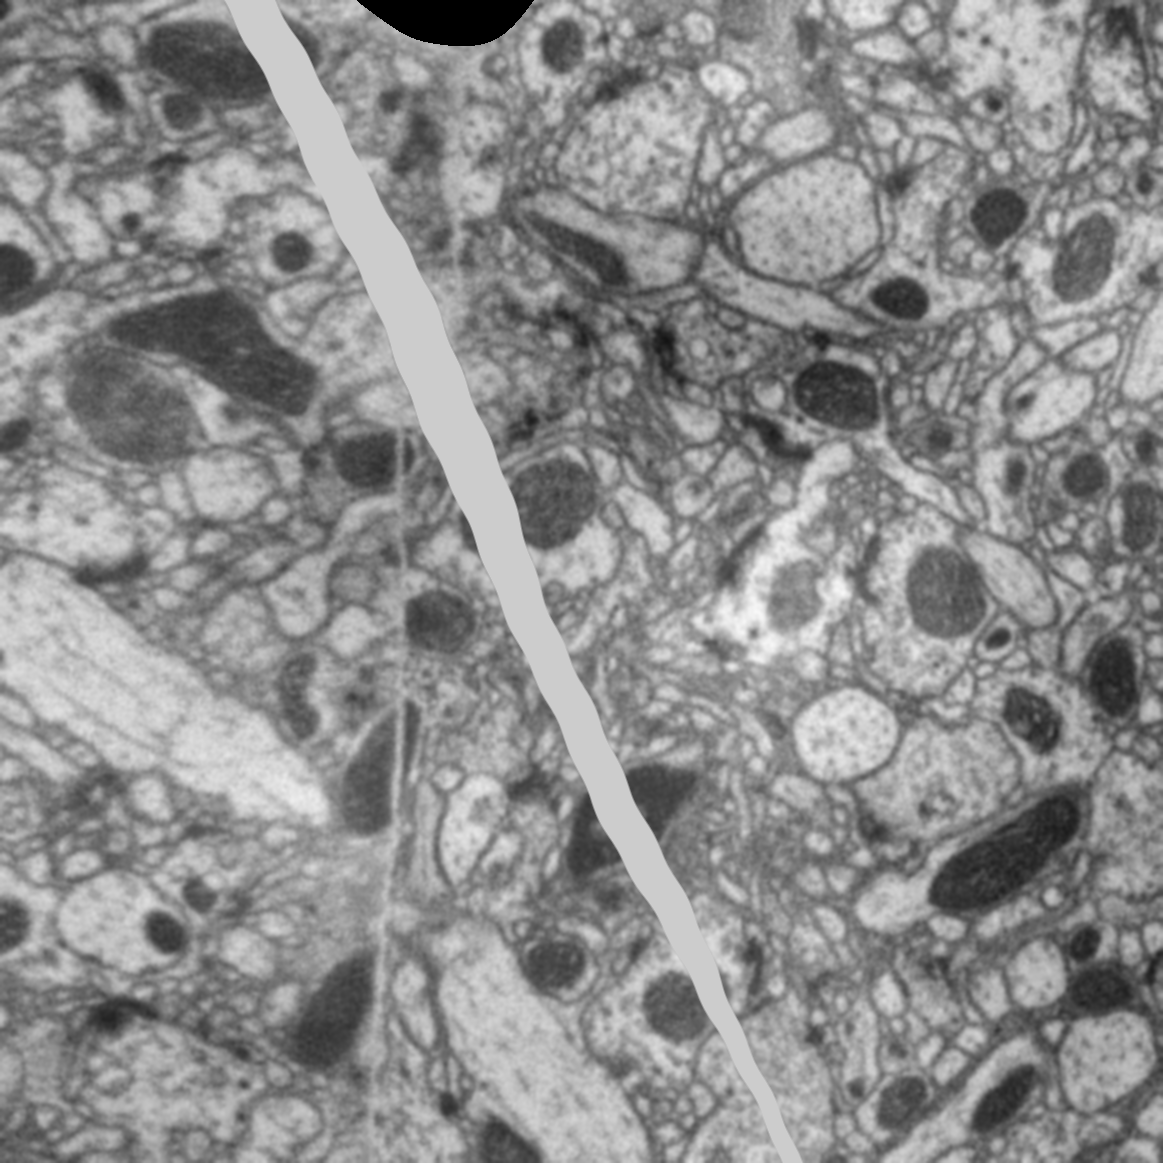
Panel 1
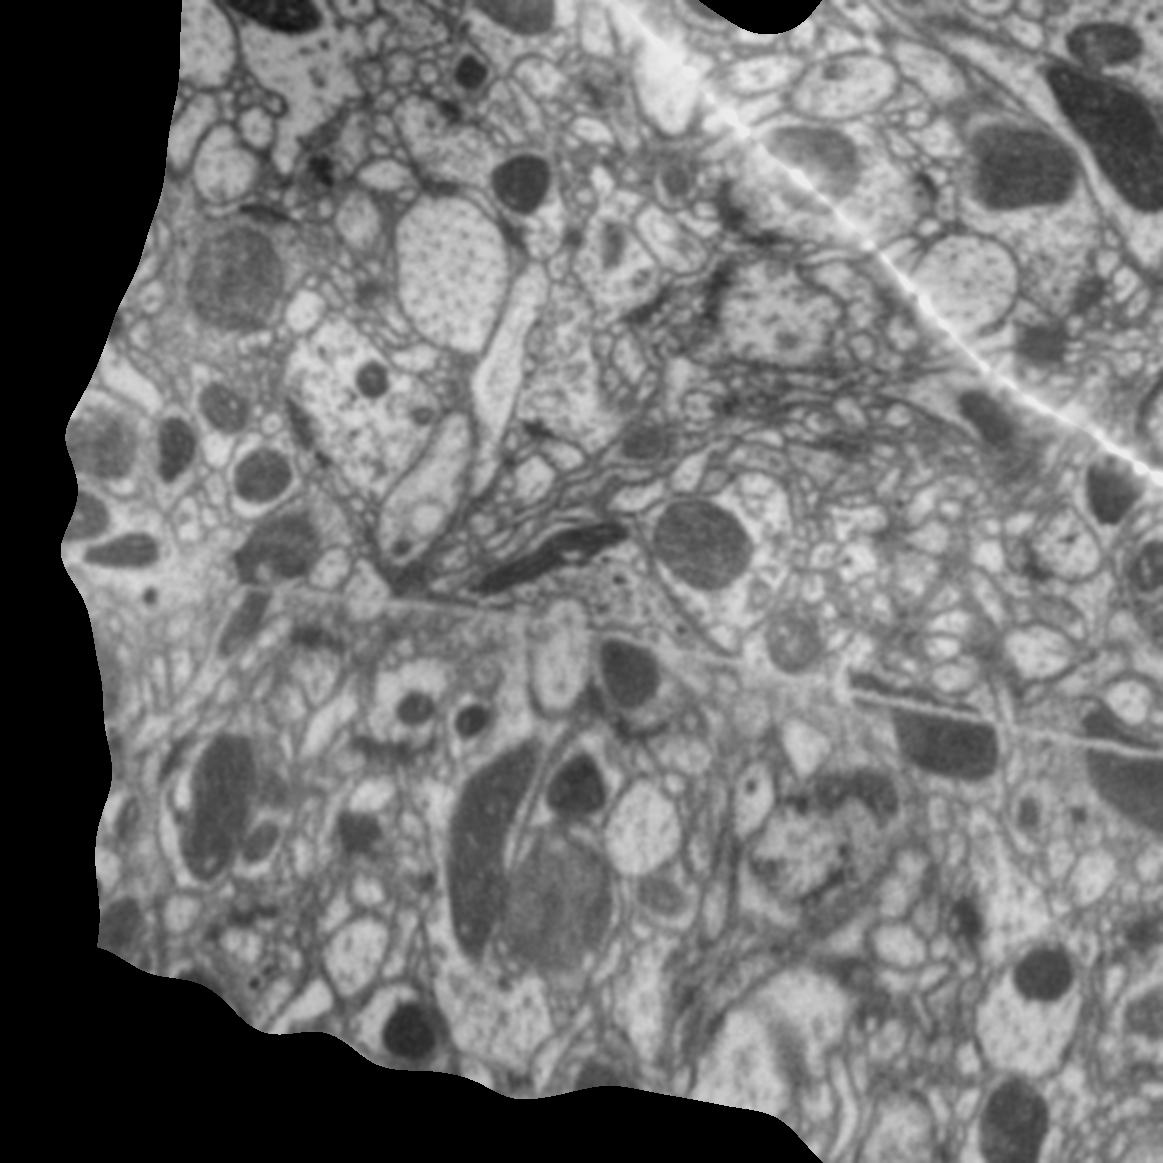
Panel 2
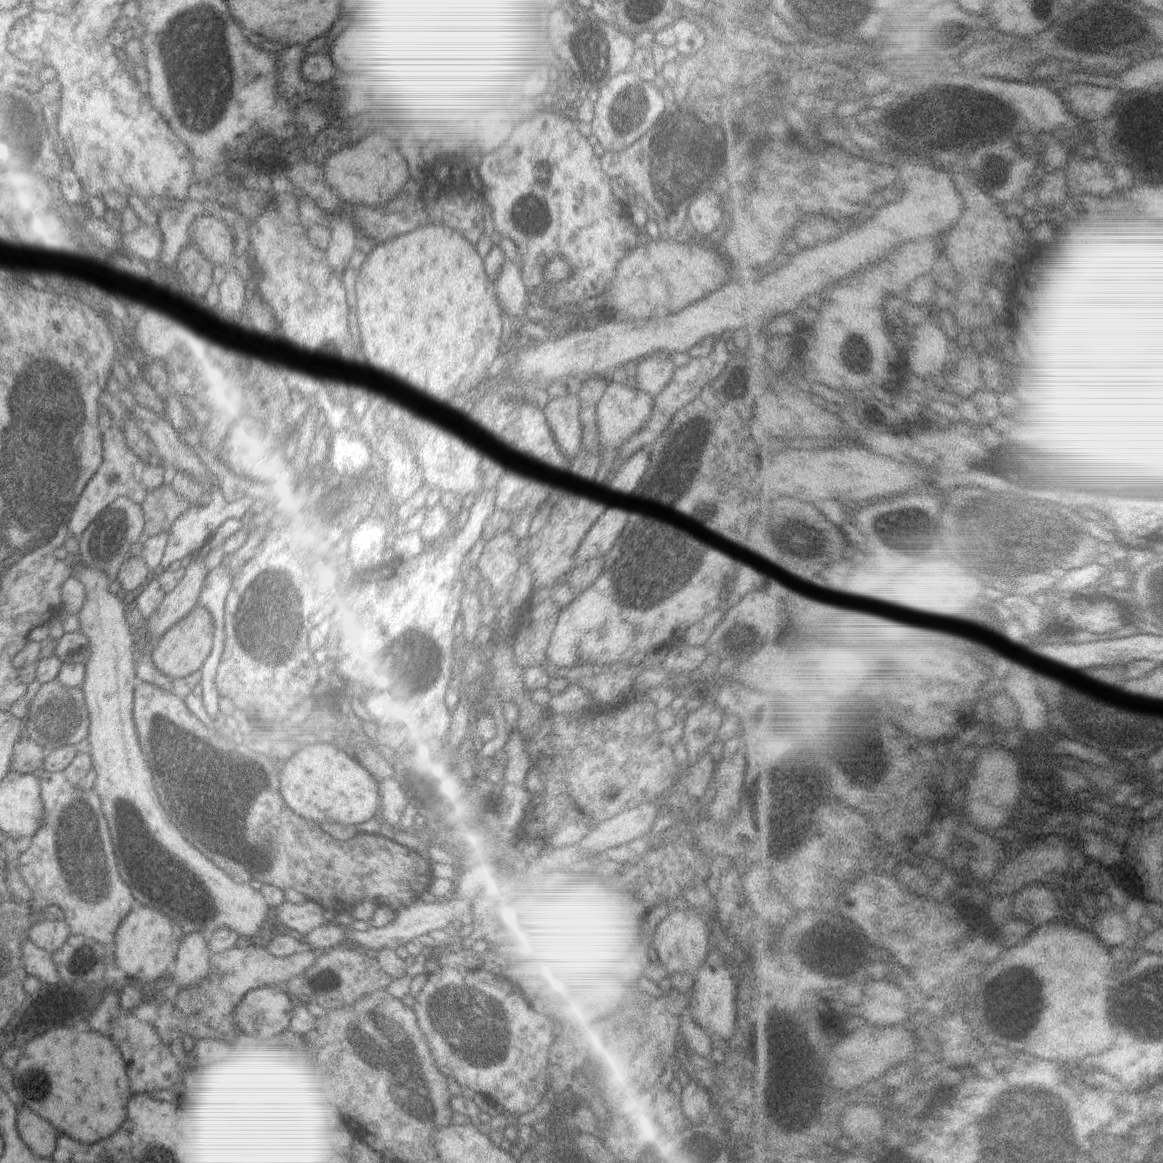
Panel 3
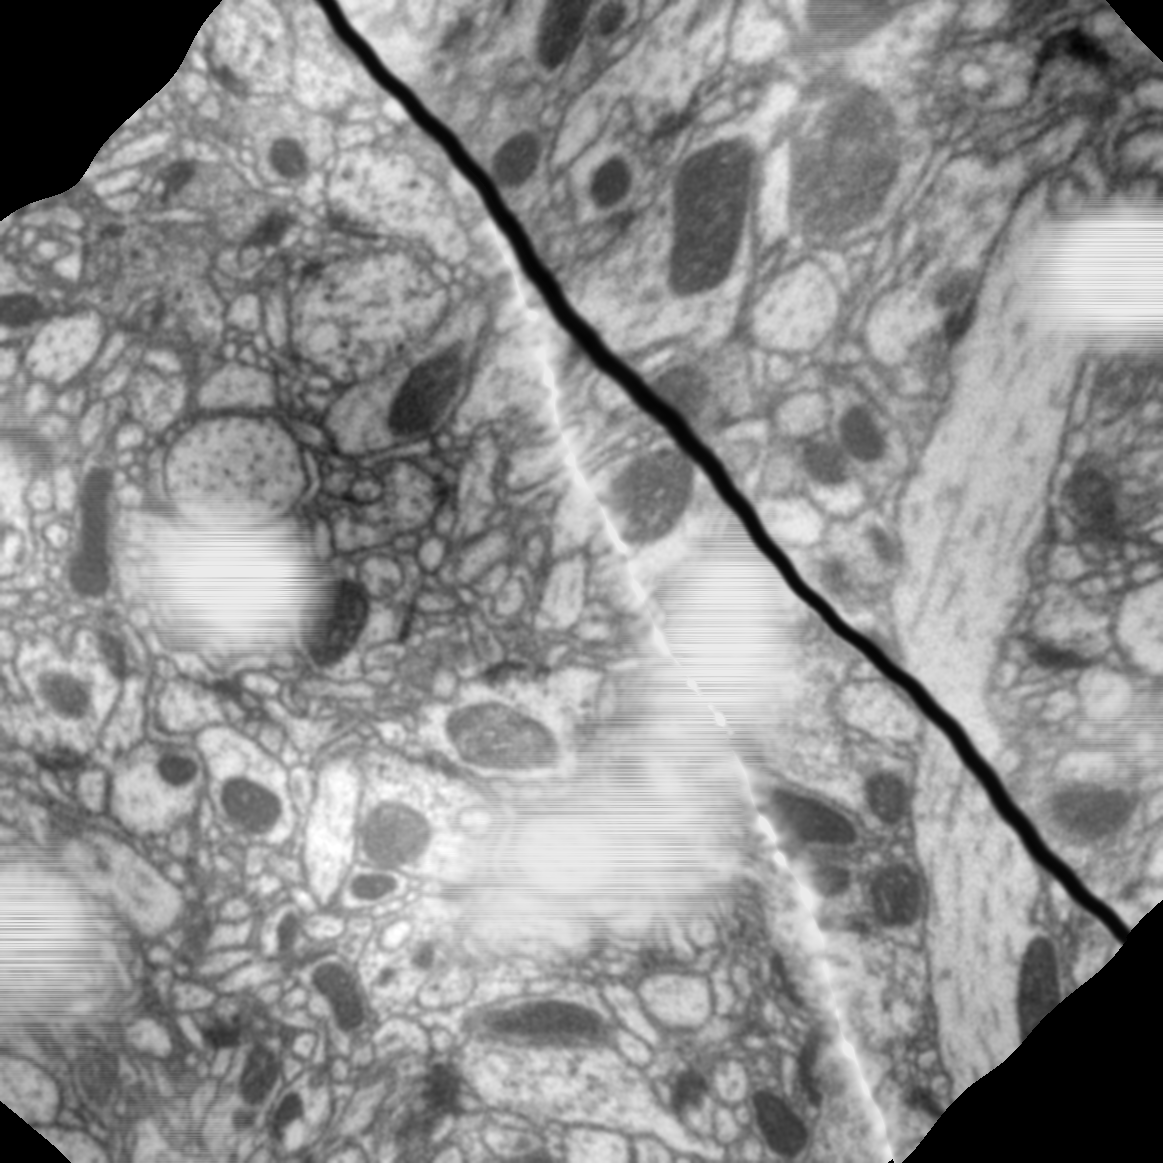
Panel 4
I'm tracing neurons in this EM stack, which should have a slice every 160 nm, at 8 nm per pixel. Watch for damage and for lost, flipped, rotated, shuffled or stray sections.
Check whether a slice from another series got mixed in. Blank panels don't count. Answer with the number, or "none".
none

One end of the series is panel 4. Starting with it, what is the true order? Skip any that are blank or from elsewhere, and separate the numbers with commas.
4, 1, 2, 3

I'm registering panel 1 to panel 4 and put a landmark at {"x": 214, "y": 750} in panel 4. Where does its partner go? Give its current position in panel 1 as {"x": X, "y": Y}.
{"x": 998, "y": 405}

